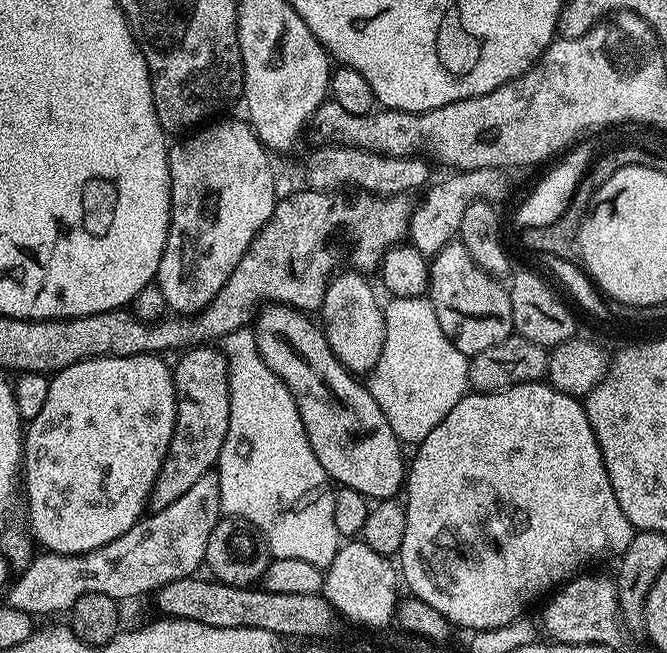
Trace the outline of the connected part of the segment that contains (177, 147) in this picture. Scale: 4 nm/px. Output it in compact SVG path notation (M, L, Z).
M217 119L215 122L212 122L212 123L217 122L217 124L209 123L207 126L204 126L204 127L209 126L209 128L201 127L199 130L196 130L196 131L201 130L201 132L193 131L191 134L188 134L188 135L193 134L193 136L185 135L183 138L180 138L180 139L185 138L185 140L180 140L177 142L177 144L173 143L171 147L169 147L168 149L168 165L170 166L170 186L172 187L172 217L170 218L170 226L168 227L168 237L166 238L166 246L162 250L162 258L158 262L158 270L156 271L156 278L154 282L162 290L162 298L166 298L166 302L168 303L169 309L171 309L173 313L179 314L181 316L187 316L189 318L195 316L196 313L202 311L202 309L206 307L206 305L210 303L211 300L214 298L214 294L218 294L218 290L222 290L222 286L226 282L226 278L230 278L230 274L234 274L234 266L238 266L238 262L242 262L242 258L246 254L246 250L249 248L250 245L252 245L252 243L254 242L254 238L262 230L262 226L266 226L266 222L270 218L270 214L272 214L276 209L276 202L278 199L278 193L276 193L276 176L274 173L272 173L271 162L268 161L268 159L270 159L269 153L266 151L264 147L264 143L261 140L259 140L258 137L256 136L256 131L253 130L252 125L245 122L243 119L240 119L241 121L240 120L219 121L219 120L220 119Z

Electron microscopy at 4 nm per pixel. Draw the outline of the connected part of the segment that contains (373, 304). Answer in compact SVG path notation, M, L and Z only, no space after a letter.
M355 269L339 271L332 277L323 296L320 321L328 345L348 372L356 376L371 373L385 345L385 318L381 301L363 273Z

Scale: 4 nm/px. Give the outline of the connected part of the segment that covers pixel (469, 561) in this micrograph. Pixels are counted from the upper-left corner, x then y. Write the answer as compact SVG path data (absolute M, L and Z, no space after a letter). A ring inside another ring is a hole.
M533 382L530 384L515 384L513 388L504 388L501 392L477 392L466 394L458 402L458 406L454 406L454 410L450 410L450 414L446 414L446 418L442 418L442 422L438 422L438 426L434 426L434 430L430 430L430 434L426 434L424 440L419 441L416 457L411 457L410 463L406 468L406 495L403 497L402 503L406 510L406 535L402 537L402 546L398 553L398 572L408 583L407 591L411 595L417 596L422 602L426 602L430 606L434 606L434 610L438 610L438 614L442 614L457 629L468 628L472 632L481 632L482 630L490 630L498 626L506 626L510 622L521 619L525 615L524 607L531 600L536 600L540 595L551 593L557 586L569 581L573 576L581 571L583 564L591 562L595 556L600 556L607 550L612 558L618 558L626 550L626 546L630 546L630 542L636 537L637 529L633 528L630 518L626 518L626 514L622 514L622 506L618 506L618 498L614 498L614 486L610 486L610 478L606 474L606 466L602 458L602 450L598 446L598 438L594 434L594 430L590 426L590 418L586 414L583 403L577 397L568 396L565 392L559 392L557 388L552 387L547 382Z

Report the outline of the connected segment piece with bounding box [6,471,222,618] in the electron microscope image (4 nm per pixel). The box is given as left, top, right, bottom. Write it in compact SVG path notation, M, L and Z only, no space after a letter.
M215 471L207 472L178 502L170 502L166 510L149 511L137 524L130 526L122 538L114 538L114 542L106 542L96 550L83 552L77 556L67 556L57 552L41 551L33 555L31 562L19 573L20 576L11 581L6 592L6 603L14 610L22 610L34 618L52 616L55 612L71 613L74 602L82 598L82 594L106 594L117 602L132 600L135 596L155 594L162 586L187 576L197 575L204 564L206 542L214 530L214 526L222 519L220 510L220 479Z

